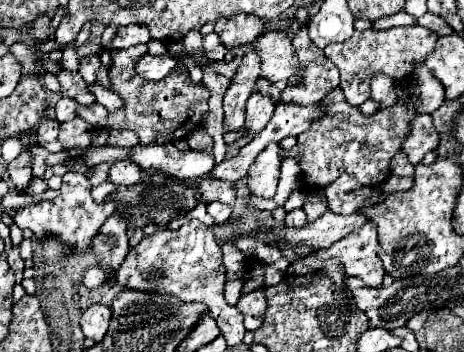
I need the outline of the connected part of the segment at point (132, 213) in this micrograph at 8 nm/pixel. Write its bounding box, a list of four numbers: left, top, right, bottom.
[110,172,236,228]

